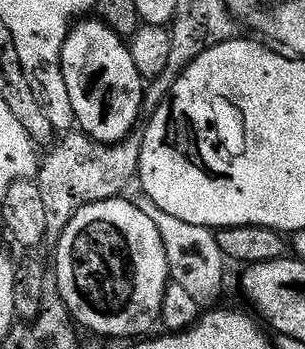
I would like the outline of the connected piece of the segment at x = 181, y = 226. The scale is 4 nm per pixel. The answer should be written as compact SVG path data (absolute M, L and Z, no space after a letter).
M142 189L136 190L136 195L132 194L130 201L137 205L137 209L141 209L141 213L145 213L145 217L153 221L153 225L157 225L157 233L161 233L161 241L165 245L173 282L182 285L192 295L193 301L200 305L218 304L215 302L223 291L225 258L217 243L216 232L210 227L189 225L189 221L180 221L178 217L165 213L165 209L157 209L157 205L153 205L151 198Z

